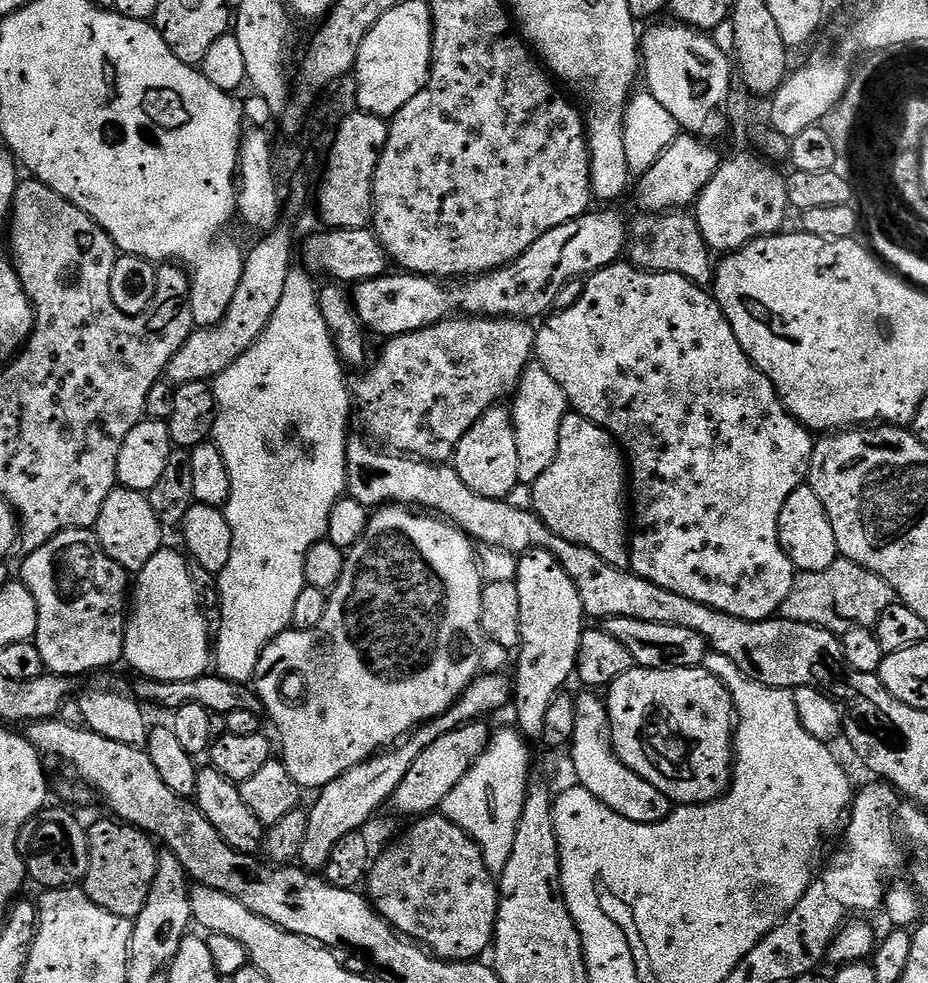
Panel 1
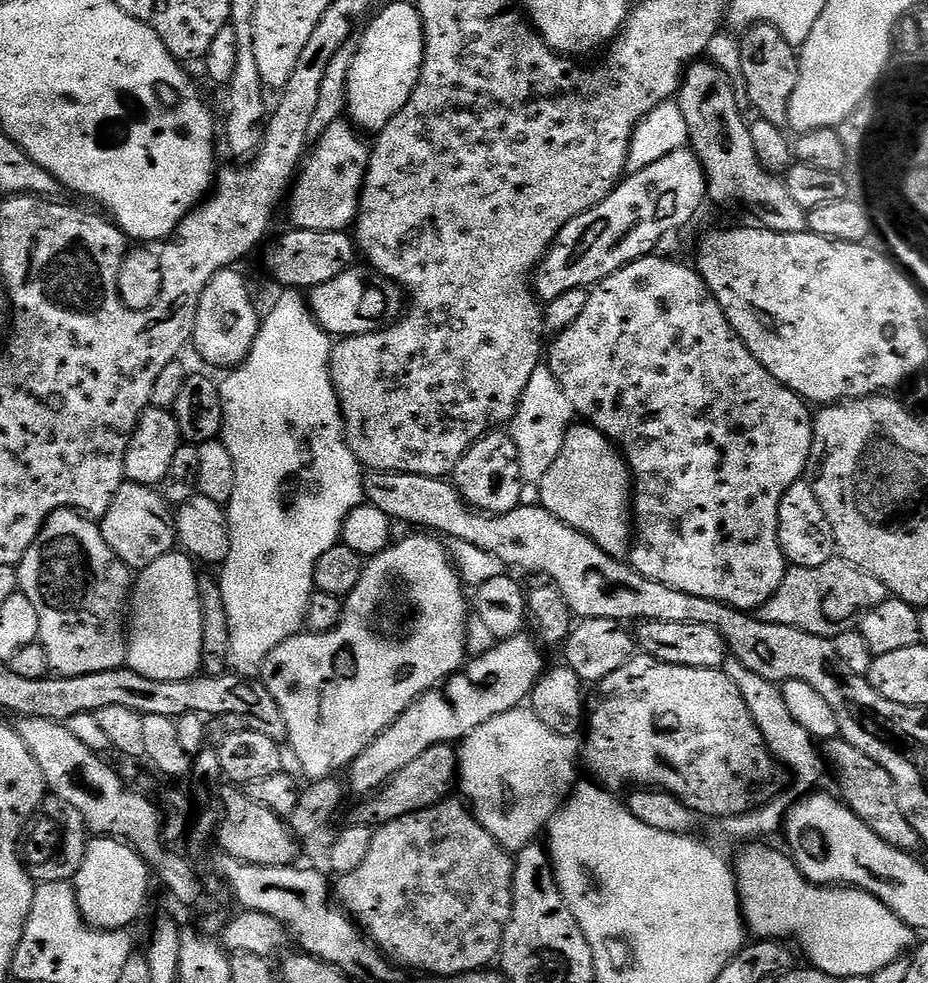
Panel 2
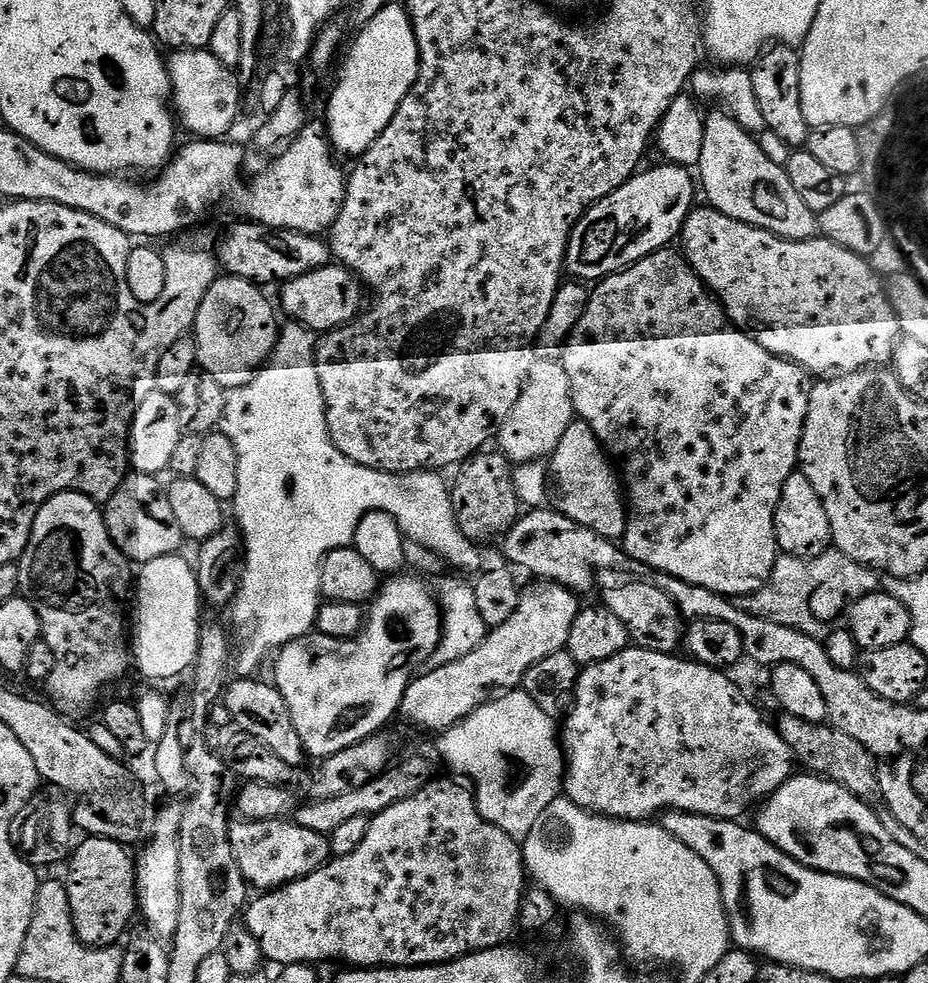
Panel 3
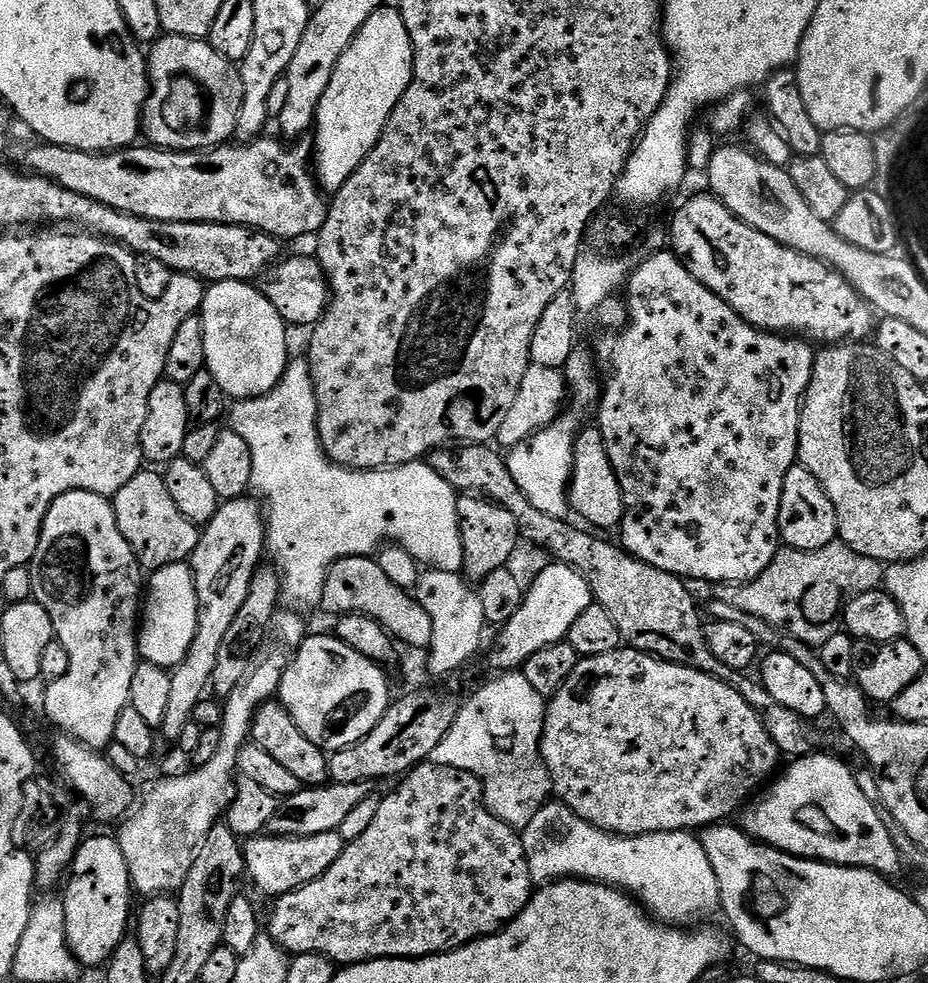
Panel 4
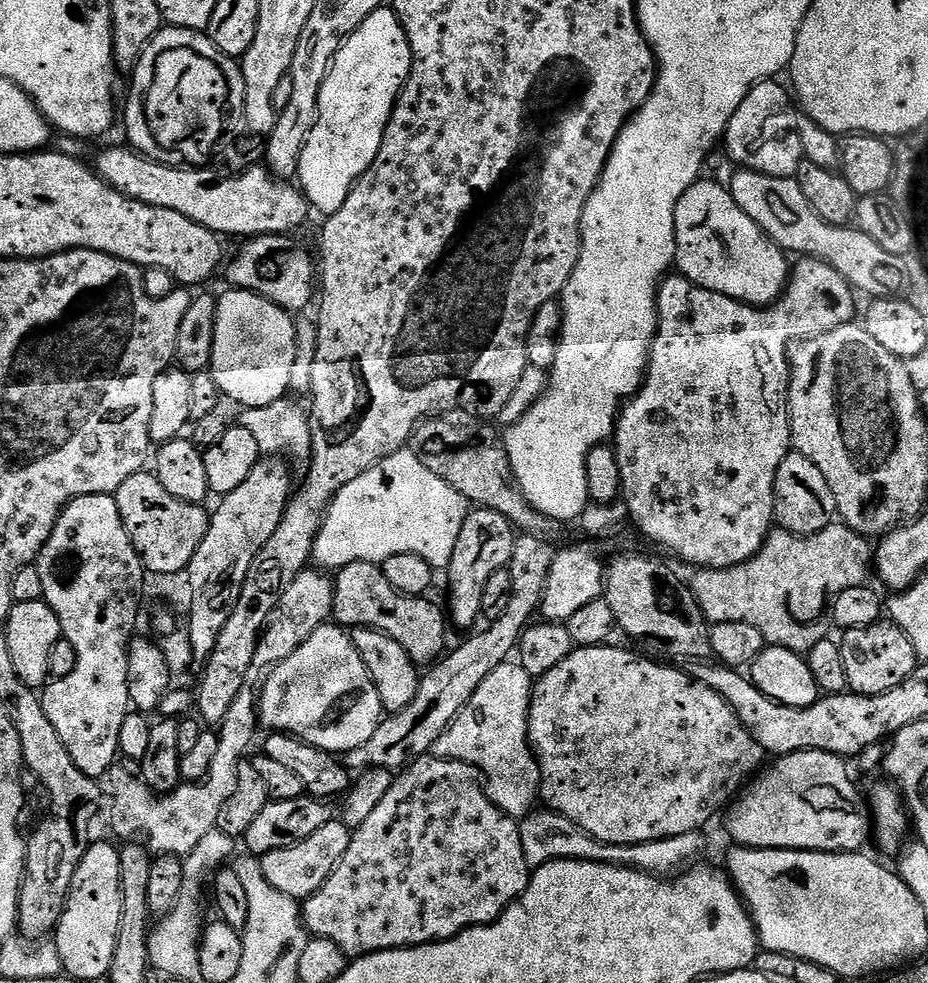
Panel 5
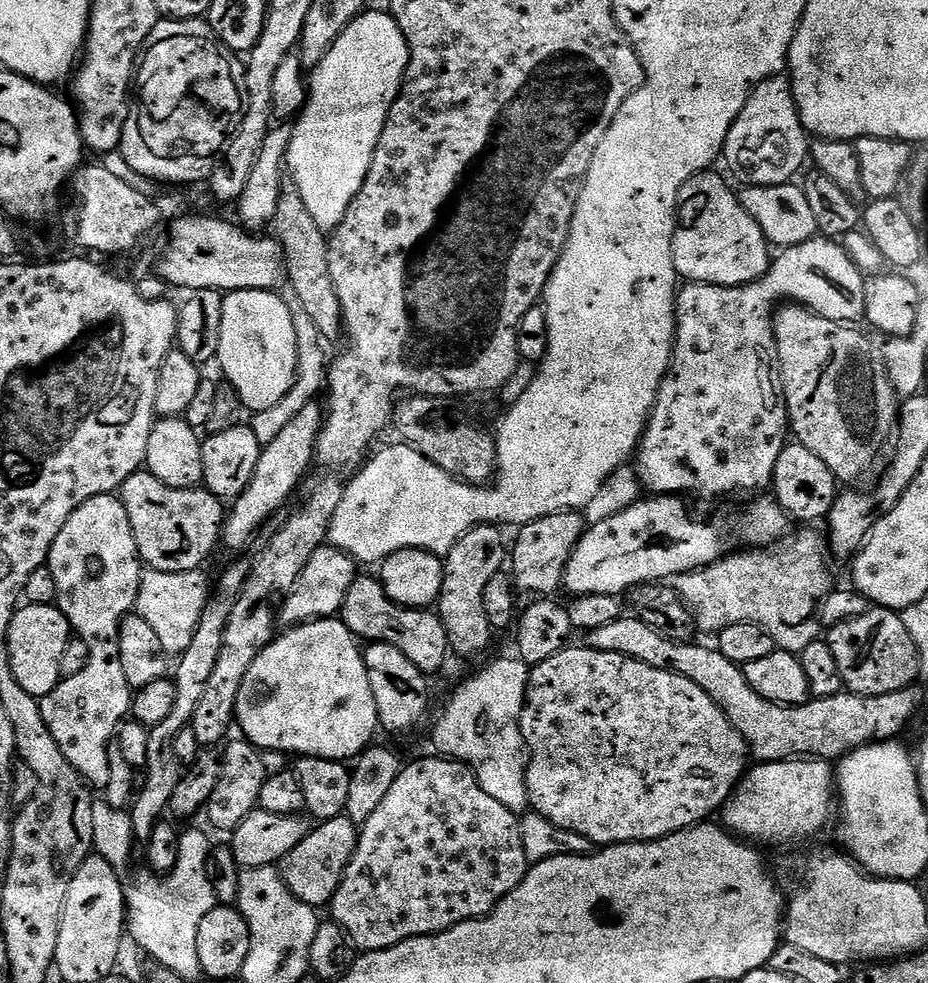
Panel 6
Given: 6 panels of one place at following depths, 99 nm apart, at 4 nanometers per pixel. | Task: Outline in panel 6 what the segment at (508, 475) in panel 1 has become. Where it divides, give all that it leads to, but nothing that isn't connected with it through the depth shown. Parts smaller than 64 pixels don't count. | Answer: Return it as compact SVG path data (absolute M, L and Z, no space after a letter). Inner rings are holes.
M494 524L474 526L466 534L462 534L462 538L458 538L448 555L443 557L442 590L434 608L442 626L446 626L449 649L455 655L457 652L464 660L482 655L494 636L490 622L486 622L486 609L482 597L490 578L501 572L506 564L506 540L504 544L504 536L500 532L503 531Z

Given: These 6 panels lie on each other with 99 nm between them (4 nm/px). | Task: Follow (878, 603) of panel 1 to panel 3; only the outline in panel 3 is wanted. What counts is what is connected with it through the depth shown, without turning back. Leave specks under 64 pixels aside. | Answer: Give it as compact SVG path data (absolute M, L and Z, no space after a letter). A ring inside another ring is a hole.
M835 550L809 560L780 554L767 582L751 596L739 597L738 607L741 612L778 622L778 626L790 626L790 630L798 630L823 642L842 627L842 617L851 604L877 591L881 584L875 568L854 562L854 558Z

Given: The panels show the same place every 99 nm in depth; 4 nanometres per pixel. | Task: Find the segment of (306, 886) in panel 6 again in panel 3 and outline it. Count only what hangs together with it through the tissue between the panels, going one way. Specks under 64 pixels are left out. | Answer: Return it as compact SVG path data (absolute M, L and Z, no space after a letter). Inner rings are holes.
M236 818L229 826L230 845L247 883L256 890L279 890L285 884L306 878L327 864L332 856L332 841L328 836L318 834L318 830L306 830L306 826L298 826L295 819L278 820L246 820Z

